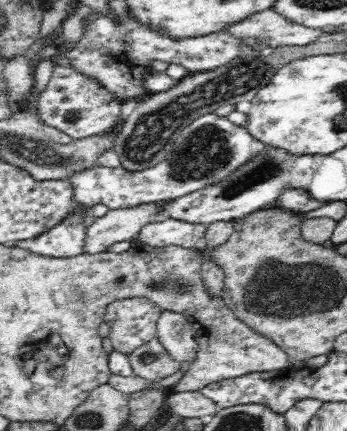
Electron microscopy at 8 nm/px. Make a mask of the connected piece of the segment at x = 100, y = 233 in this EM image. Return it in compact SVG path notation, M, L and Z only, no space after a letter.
M168 201L133 205L123 209L111 209L102 217L95 218L87 228L84 253L101 253L111 245L131 241L145 224L159 221L160 207Z

